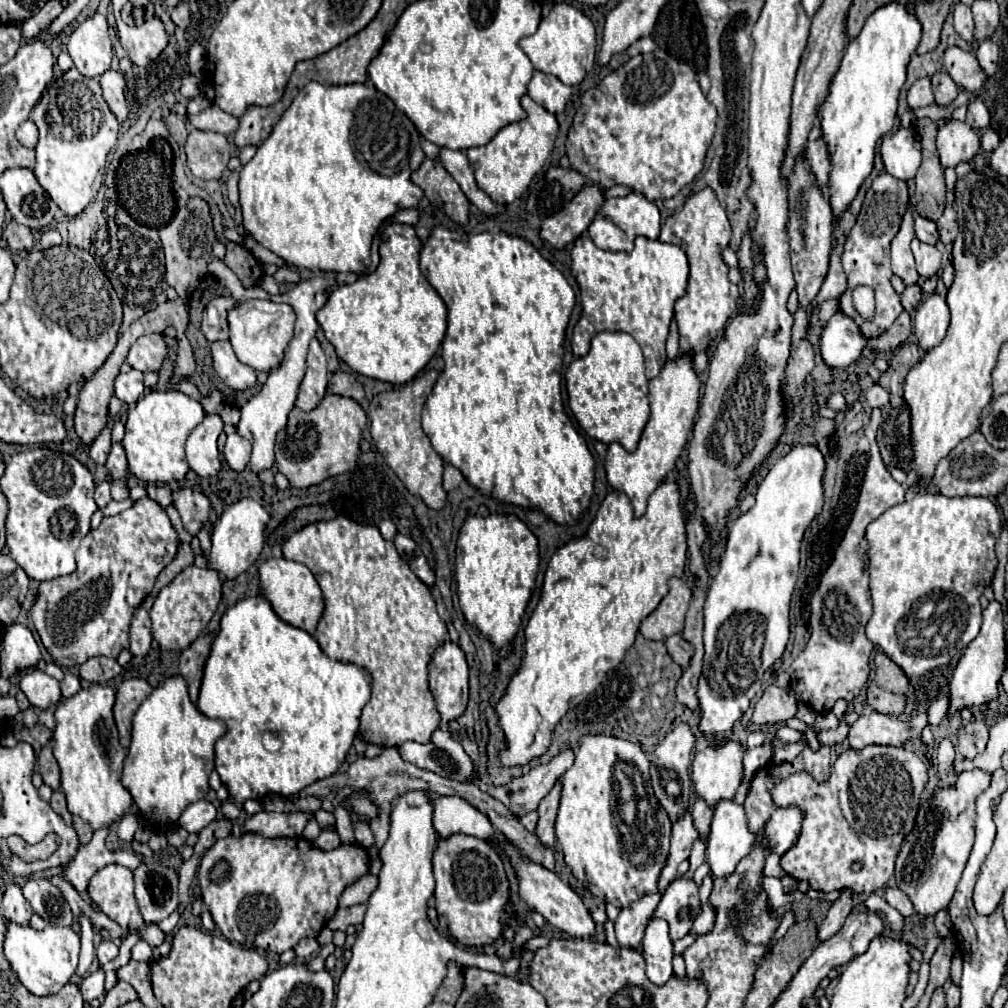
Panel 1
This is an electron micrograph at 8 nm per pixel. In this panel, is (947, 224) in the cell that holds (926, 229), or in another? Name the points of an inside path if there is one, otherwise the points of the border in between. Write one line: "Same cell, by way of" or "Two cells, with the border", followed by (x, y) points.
Two cells, with the border (937, 223), (937, 228), (940, 234), (939, 246)

